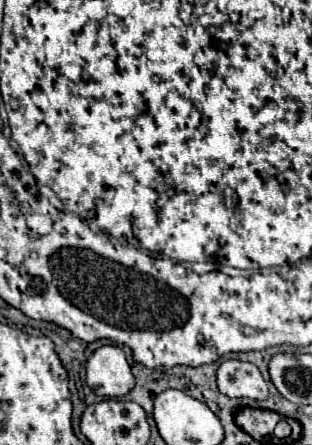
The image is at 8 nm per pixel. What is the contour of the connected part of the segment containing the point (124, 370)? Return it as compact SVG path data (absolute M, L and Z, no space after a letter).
M116 345L96 349L88 359L86 375L90 389L100 397L122 397L136 383L124 351Z

